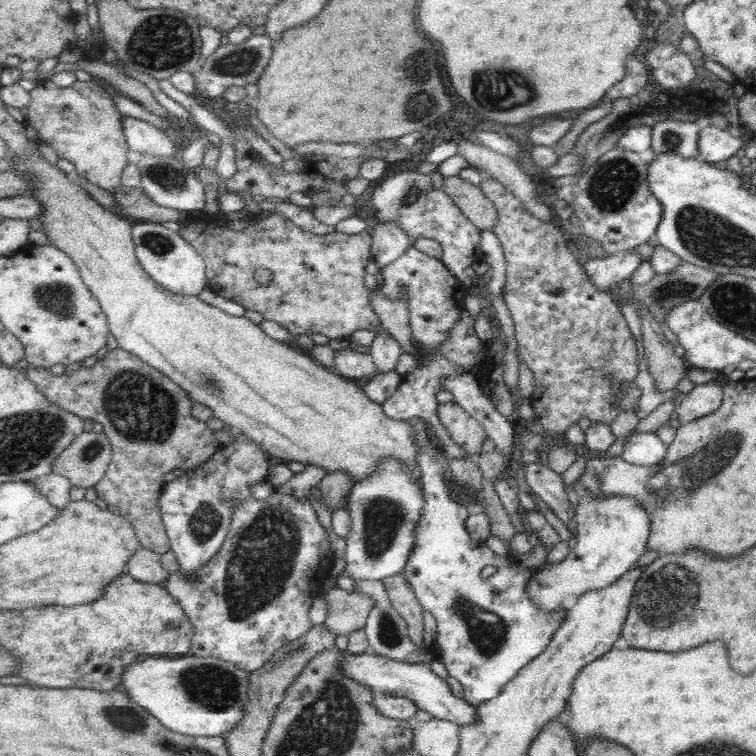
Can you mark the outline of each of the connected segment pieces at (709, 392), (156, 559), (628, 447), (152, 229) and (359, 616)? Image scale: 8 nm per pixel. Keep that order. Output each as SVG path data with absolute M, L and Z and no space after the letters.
M706 382L692 386L691 391L680 402L680 406L675 407L675 412L680 424L686 424L712 414L719 409L722 400L723 388L714 382Z
M142 546L130 560L126 574L139 581L162 585L171 575L163 563L163 554Z
M651 431L626 436L621 457L630 464L660 466L667 451L660 437Z
M141 222L135 226L133 235L142 266L168 290L194 297L210 286L206 260L178 231L170 230L162 223Z
M335 586L329 593L324 593L328 602L328 621L326 628L340 638L365 630L374 611L374 598L366 596L357 587L345 590Z

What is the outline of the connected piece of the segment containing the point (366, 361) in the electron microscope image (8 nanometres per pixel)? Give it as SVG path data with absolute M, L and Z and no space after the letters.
M340 349L337 351L336 371L345 378L371 378L378 372L377 362L371 353Z

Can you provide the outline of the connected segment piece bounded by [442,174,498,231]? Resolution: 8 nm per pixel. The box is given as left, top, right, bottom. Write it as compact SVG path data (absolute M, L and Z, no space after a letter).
M463 177L445 178L442 188L465 212L466 218L476 227L491 231L497 223L497 207L488 201L479 186L466 181Z

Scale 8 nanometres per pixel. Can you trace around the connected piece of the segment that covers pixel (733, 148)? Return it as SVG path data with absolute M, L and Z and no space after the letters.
M714 125L701 126L698 137L699 160L712 164L734 157L743 141L737 132Z

